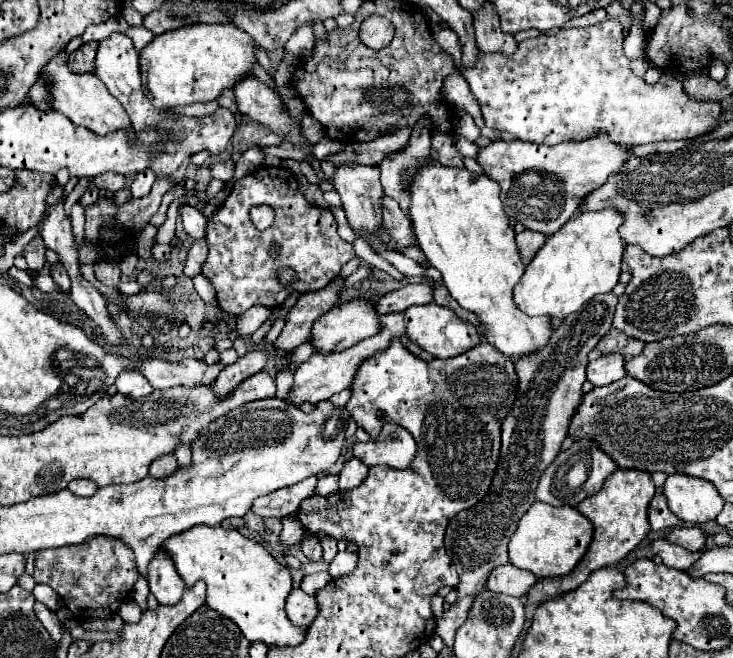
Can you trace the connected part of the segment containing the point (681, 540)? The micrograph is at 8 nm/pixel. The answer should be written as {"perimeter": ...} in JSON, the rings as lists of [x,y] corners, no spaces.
{"perimeter":[[[696,526],[674,528],[666,540],[674,542],[674,544],[678,544],[690,552],[704,552],[706,550],[706,534]]]}

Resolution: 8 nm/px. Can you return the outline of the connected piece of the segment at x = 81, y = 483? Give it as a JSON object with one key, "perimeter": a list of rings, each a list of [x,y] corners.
{"perimeter":[[[72,480],[68,484],[68,490],[78,496],[92,496],[98,490],[98,486],[92,480]]]}

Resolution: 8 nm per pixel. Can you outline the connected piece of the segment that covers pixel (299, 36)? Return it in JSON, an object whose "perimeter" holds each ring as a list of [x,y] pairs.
{"perimeter":[[[311,23],[302,25],[285,44],[285,50],[293,53],[298,58],[304,59],[312,53],[314,39],[313,25]]]}

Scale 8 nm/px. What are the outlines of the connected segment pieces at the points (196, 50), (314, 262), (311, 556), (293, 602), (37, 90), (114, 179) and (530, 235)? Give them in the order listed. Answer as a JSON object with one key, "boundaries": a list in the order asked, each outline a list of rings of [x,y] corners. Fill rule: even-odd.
{"boundaries":[[[[232,24],[184,26],[156,36],[140,50],[140,74],[146,74],[152,104],[162,110],[216,100],[224,88],[232,88],[240,78],[248,76],[252,64],[256,64],[254,40]]],[[[260,166],[252,174],[236,180],[228,200],[212,216],[206,242],[210,244],[208,258],[202,274],[214,284],[220,298],[220,310],[228,314],[242,314],[248,308],[262,304],[266,308],[278,308],[292,294],[314,292],[328,286],[342,270],[342,266],[354,258],[352,244],[344,242],[336,234],[336,220],[330,210],[312,206],[298,190],[296,176],[286,168]],[[254,204],[268,204],[276,218],[270,228],[258,230],[248,210]],[[278,246],[278,256],[270,254],[270,248]],[[280,268],[294,268],[298,282],[294,286],[280,286],[276,272]]],[[[304,536],[300,548],[302,548],[302,552],[304,552],[304,556],[308,560],[314,560],[314,562],[322,560],[322,546],[320,546],[320,542],[314,536]]],[[[294,588],[286,598],[286,614],[292,624],[308,628],[318,614],[318,604],[314,596],[308,596],[300,588]]],[[[38,80],[32,88],[30,88],[30,92],[28,92],[28,96],[30,96],[30,100],[32,100],[32,104],[36,106],[36,108],[50,108],[50,104],[46,104],[48,102],[48,92],[46,92],[46,86],[42,84],[42,80]]],[[[106,172],[102,176],[96,176],[92,180],[94,186],[98,186],[100,190],[106,190],[106,192],[116,192],[116,190],[122,190],[126,188],[126,176],[124,174],[116,174],[116,172]]],[[[524,230],[522,234],[516,234],[516,244],[518,244],[522,264],[528,264],[536,256],[536,252],[542,248],[544,242],[546,242],[546,236],[540,232]]]]}

